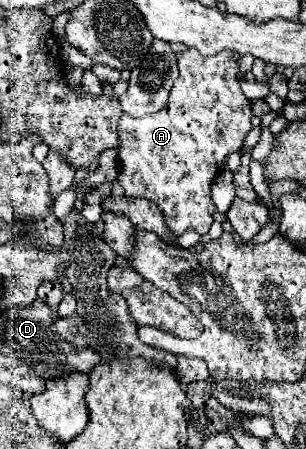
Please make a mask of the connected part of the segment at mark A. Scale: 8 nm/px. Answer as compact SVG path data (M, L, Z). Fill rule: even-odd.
M187 49L177 55L179 77L171 89L169 105L149 117L119 119L119 183L125 189L125 197L145 197L159 205L165 215L165 223L173 233L181 235L187 229L195 229L201 235L209 233L213 223L215 205L211 201L211 183L222 168L229 153L241 151L247 133L253 129L253 109L249 99L241 91L239 81L239 53L221 51L211 57L203 57L197 49Z

